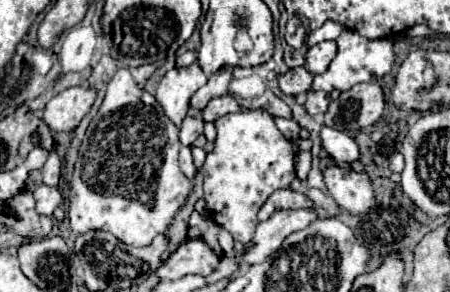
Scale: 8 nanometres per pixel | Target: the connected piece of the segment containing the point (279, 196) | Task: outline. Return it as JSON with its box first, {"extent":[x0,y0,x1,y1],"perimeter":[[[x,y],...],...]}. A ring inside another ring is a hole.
{"extent":[258,188,314,220],"perimeter":[[[290,188],[276,190],[266,200],[266,204],[262,206],[262,210],[258,214],[258,220],[268,220],[274,212],[288,210],[288,208],[292,208],[292,210],[298,210],[298,208],[314,208],[314,202],[304,192],[294,192]]]}

